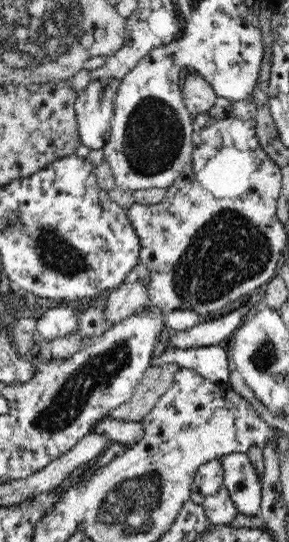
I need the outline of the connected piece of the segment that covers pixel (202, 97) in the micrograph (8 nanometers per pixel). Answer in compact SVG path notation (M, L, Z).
M190 72L182 87L183 103L193 116L208 113L216 103L219 91L201 72Z

